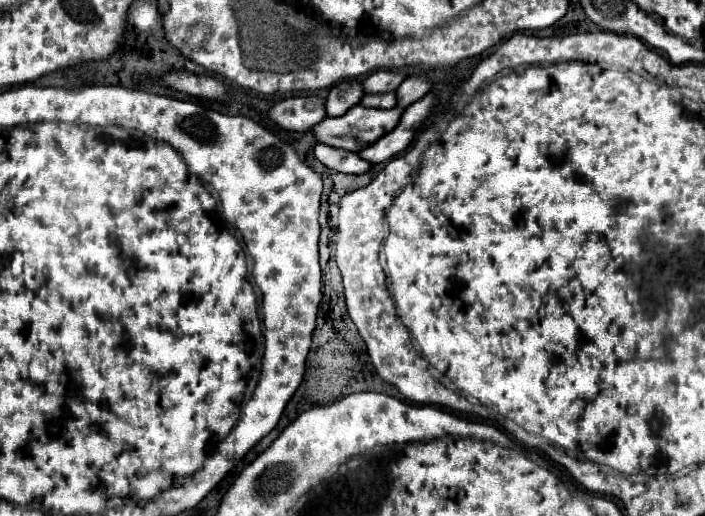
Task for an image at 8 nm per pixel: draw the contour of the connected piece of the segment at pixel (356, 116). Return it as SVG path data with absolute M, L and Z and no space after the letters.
M362 105L352 107L342 117L326 117L314 125L312 133L318 143L330 147L342 147L346 151L362 151L382 135L392 131L400 121L402 109L366 109Z

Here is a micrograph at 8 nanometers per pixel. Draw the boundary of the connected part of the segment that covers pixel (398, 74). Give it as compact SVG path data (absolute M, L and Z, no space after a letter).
M374 71L372 75L368 75L362 83L362 89L364 93L390 93L390 91L396 91L398 85L406 79L406 73L404 71Z

